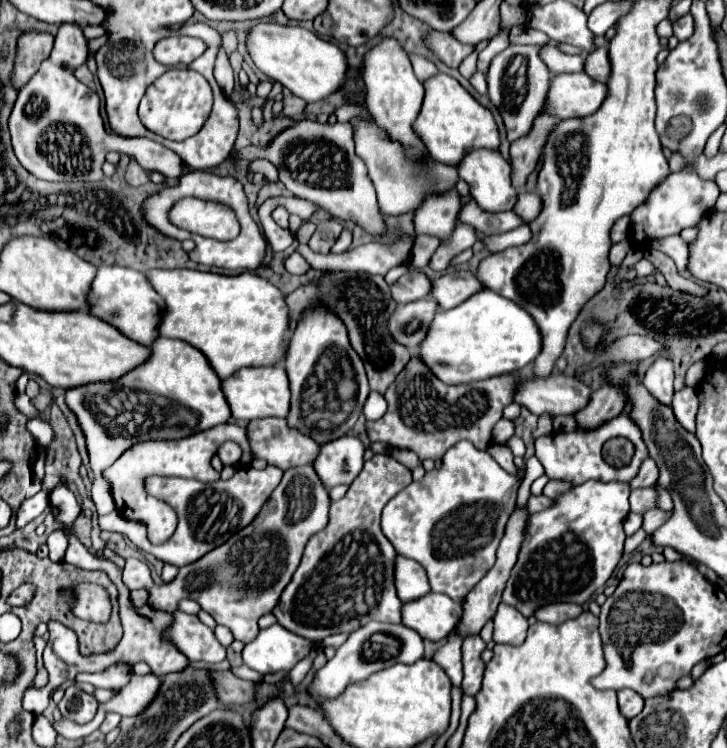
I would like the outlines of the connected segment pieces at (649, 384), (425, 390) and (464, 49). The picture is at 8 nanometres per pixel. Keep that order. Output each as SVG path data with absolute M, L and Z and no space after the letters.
M658 358L646 372L644 376L644 386L648 388L648 392L654 396L656 402L670 406L672 404L672 380L674 380L674 370L672 370L672 362L668 358Z
M412 358L384 394L388 412L376 422L366 422L368 436L372 442L408 448L416 452L418 458L432 460L440 460L444 452L460 440L470 440L478 450L484 450L492 440L492 426L502 418L502 410L512 402L512 394L514 380L510 374L482 382L446 386L424 368L418 358Z
M436 30L424 36L424 44L440 62L444 62L450 68L458 68L460 62L476 50L476 46L462 44L456 38L452 38L450 32L436 32Z

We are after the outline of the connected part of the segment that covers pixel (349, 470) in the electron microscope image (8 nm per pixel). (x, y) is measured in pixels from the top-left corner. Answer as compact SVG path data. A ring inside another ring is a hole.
M342 436L320 448L314 468L330 490L338 484L352 484L364 464L366 446L356 436Z

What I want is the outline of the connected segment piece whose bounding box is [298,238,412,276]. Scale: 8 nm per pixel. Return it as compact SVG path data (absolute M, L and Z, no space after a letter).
M404 238L396 244L370 242L342 254L316 254L306 244L298 246L298 252L314 270L348 270L348 272L370 272L384 276L390 268L400 266L412 248L412 240Z

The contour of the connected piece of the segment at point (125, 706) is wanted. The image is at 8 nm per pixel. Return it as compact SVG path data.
M132 674L130 682L114 696L110 702L104 704L106 710L118 712L120 716L138 716L148 708L148 702L152 702L152 696L160 690L160 676L148 674L148 676L136 676Z

